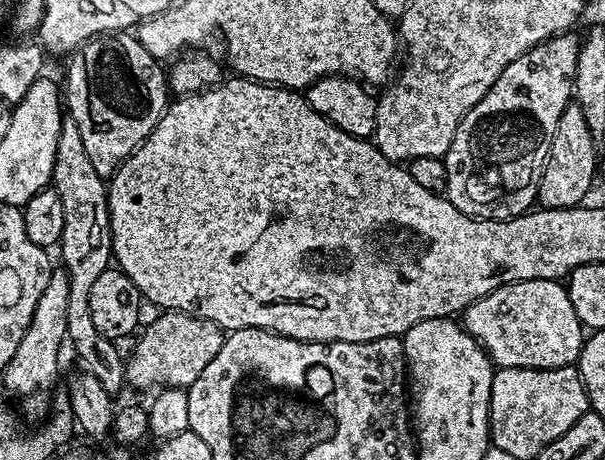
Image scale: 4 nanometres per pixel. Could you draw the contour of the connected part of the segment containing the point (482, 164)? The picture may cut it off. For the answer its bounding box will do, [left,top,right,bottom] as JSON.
[442,33,580,222]

